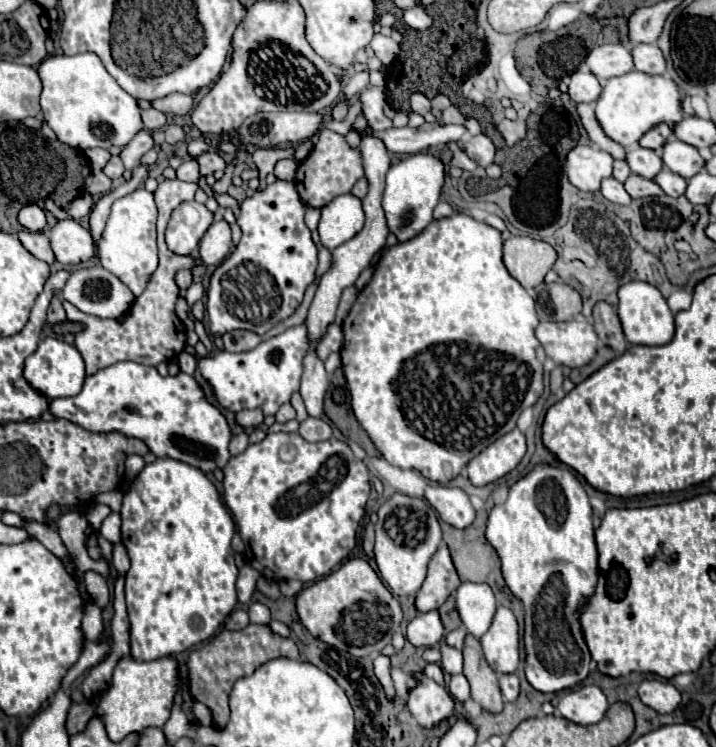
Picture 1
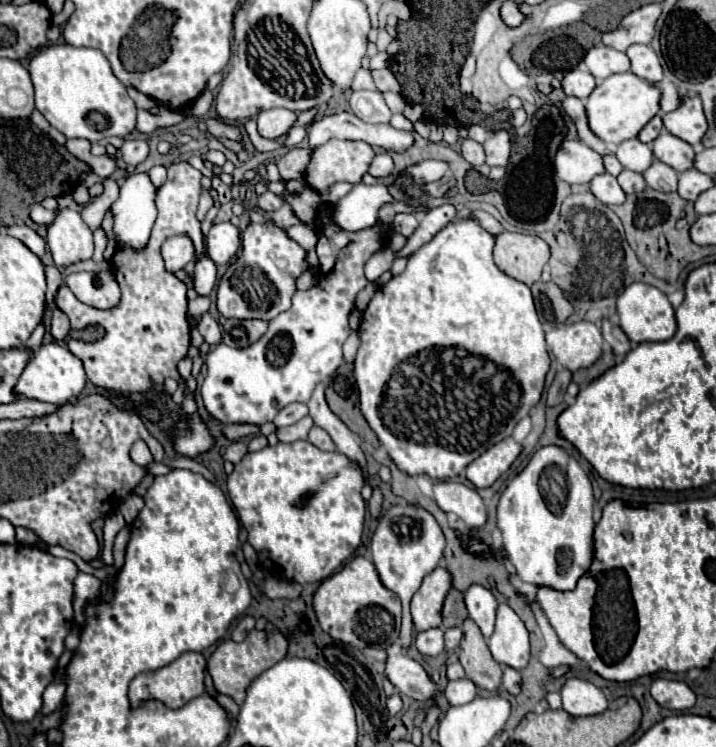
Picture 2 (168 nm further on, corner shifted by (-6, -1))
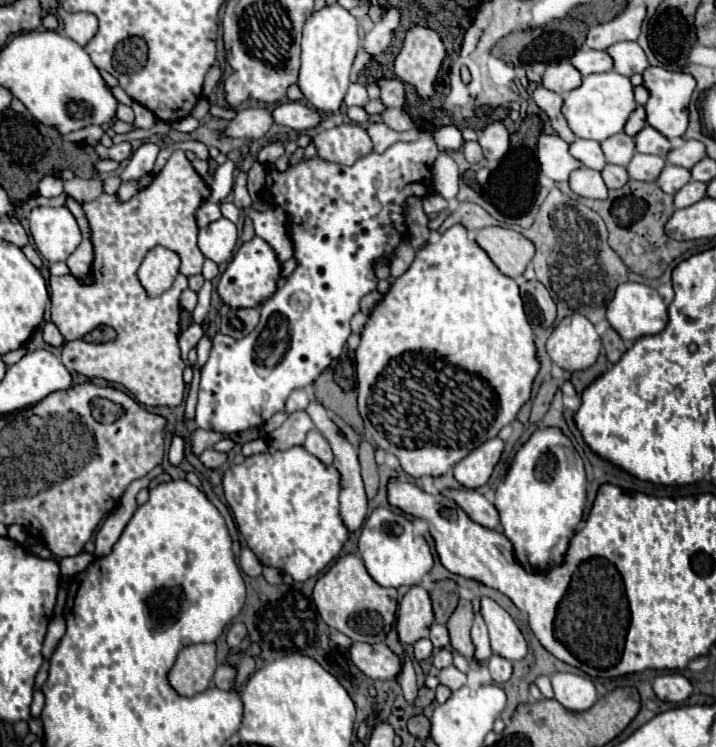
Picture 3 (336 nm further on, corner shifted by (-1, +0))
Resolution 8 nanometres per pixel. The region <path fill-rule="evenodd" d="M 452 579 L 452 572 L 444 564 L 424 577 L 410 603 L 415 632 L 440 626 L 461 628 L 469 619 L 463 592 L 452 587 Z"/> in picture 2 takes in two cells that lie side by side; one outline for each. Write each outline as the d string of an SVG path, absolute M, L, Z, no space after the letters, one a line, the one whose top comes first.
M444 564L424 577L422 585L412 596L410 611L414 631L426 631L431 627L442 626L442 608L452 587L452 572Z
M454 588L449 591L448 596L443 603L441 614L443 628L461 628L462 623L464 623L466 619L469 619L464 604L463 592Z

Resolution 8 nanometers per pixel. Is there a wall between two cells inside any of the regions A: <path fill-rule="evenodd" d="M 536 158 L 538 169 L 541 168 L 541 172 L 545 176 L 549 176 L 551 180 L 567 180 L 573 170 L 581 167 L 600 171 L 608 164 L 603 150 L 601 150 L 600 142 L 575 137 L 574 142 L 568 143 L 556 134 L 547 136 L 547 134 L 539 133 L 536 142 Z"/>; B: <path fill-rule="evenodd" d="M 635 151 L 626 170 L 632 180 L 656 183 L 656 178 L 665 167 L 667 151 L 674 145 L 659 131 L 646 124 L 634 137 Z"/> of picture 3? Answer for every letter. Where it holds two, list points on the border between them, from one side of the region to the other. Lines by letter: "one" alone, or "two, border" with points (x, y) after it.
A: two, border (568, 143), (568, 152), (582, 166)
B: two, border (636, 152), (654, 153), (663, 157)

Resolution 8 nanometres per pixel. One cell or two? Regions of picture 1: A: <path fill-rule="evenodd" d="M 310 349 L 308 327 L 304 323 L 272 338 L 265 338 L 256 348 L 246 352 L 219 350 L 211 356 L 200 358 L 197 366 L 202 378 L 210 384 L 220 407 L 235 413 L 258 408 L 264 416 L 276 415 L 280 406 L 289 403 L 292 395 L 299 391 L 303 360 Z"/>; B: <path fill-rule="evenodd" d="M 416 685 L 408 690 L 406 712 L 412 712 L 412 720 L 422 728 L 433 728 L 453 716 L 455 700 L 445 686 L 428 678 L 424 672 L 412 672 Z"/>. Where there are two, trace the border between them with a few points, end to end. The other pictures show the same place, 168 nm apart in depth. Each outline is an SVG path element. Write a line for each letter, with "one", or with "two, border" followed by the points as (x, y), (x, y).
A: one
B: one

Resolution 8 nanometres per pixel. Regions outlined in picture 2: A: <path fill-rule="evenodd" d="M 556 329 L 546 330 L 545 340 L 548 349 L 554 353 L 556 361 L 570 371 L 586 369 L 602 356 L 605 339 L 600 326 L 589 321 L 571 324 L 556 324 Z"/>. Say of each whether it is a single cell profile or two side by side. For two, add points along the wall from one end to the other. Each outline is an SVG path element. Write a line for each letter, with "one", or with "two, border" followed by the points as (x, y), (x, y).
A: one

